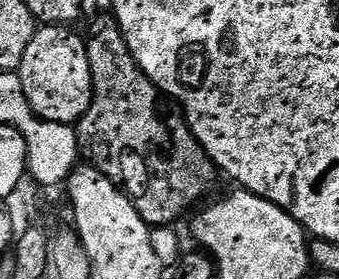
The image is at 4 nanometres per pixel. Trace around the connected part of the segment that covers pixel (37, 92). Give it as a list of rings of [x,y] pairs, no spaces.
[[[42,26],[37,29],[28,42],[28,50],[24,50],[24,58],[20,62],[16,73],[22,80],[22,89],[28,98],[30,108],[39,120],[56,122],[57,124],[77,125],[94,97],[94,83],[88,66],[86,41],[66,26]]]

